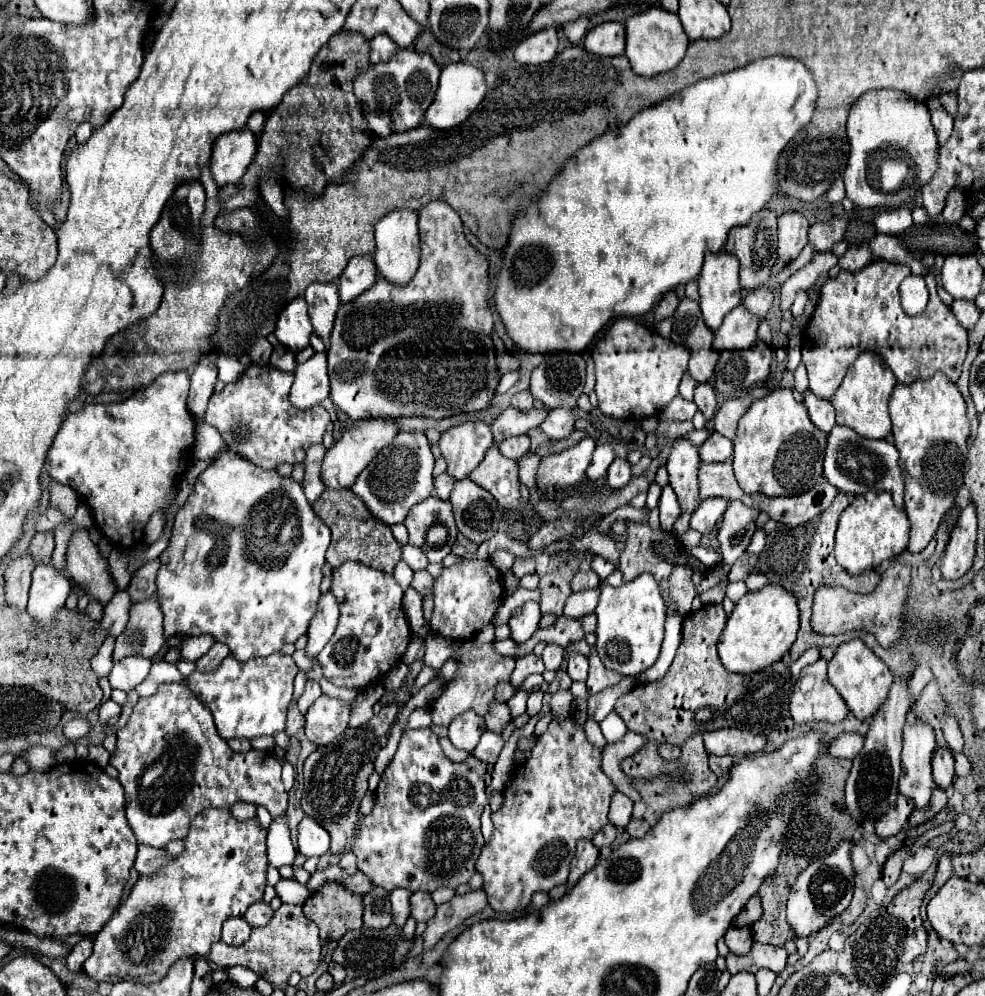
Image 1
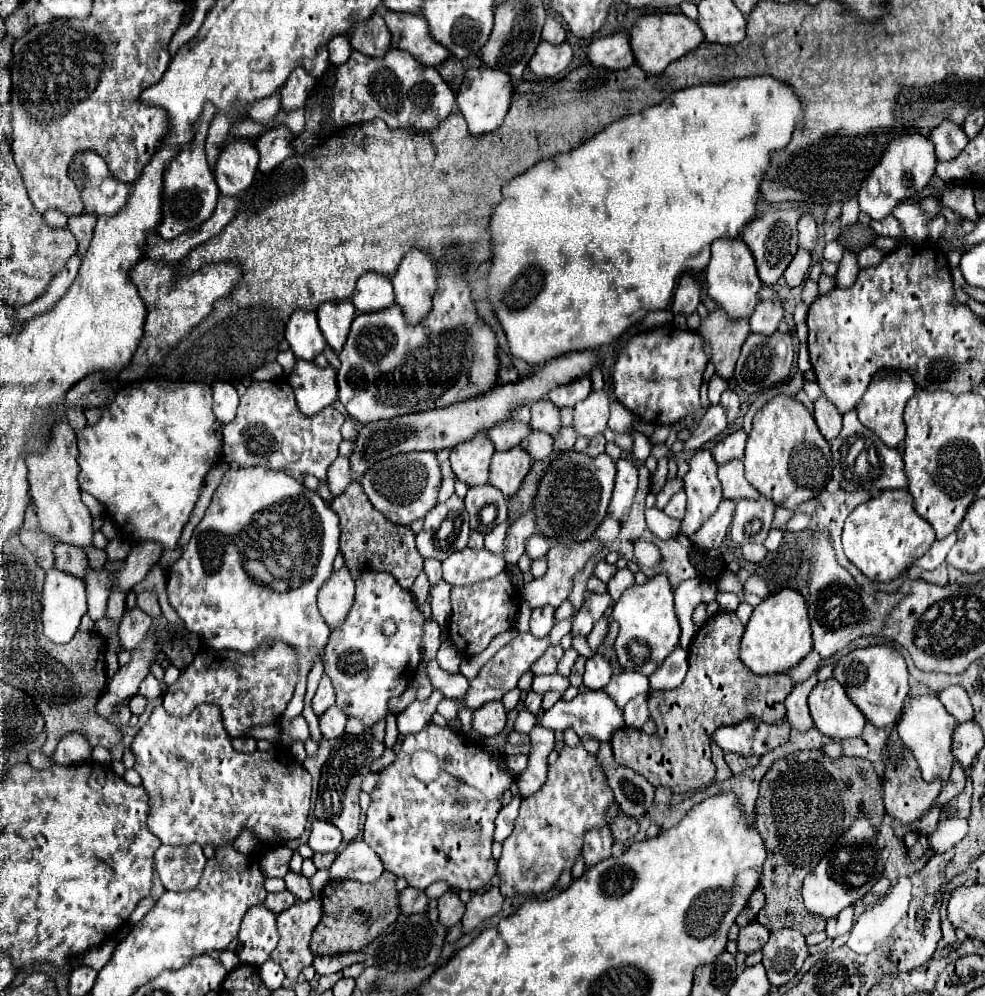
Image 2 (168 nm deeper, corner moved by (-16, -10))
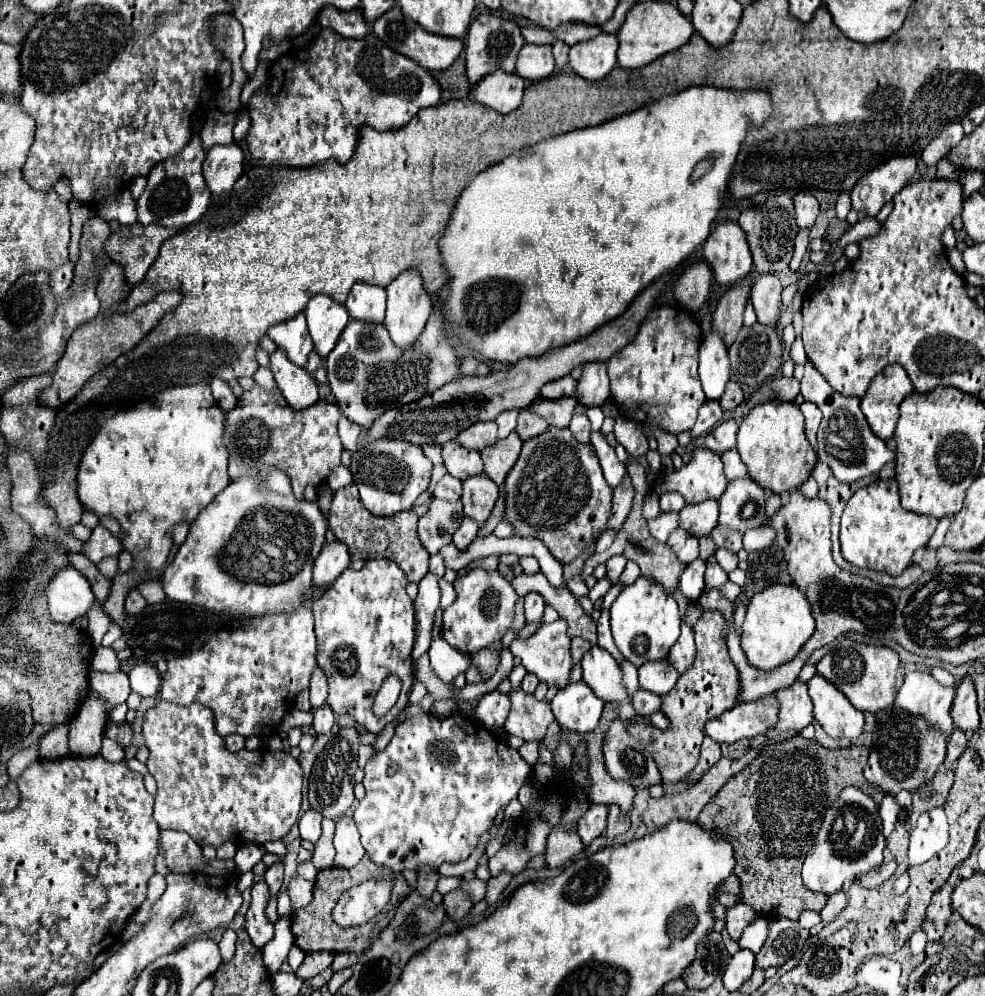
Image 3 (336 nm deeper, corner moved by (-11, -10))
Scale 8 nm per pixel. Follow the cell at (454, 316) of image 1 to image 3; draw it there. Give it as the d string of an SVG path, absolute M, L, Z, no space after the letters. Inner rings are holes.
M433 310L423 334L407 350L399 350L383 324L367 326L357 320L347 324L335 350L325 358L327 378L337 406L343 416L359 424L361 428L371 428L371 424L387 410L397 408L399 404L409 404L419 400L431 390L459 378L459 360L453 346L445 338L445 324L439 310Z

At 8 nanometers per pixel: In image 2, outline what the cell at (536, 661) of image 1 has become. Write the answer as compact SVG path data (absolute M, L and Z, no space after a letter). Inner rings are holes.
M550 646L534 664L532 664L532 674L534 676L540 676L540 674L556 674L556 666L558 666L558 660L562 658L564 650L562 646Z

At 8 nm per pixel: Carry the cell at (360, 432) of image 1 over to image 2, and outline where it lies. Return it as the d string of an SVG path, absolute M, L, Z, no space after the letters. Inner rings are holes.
M598 352L596 354L570 354L568 358L556 358L556 362L538 366L534 374L520 378L516 384L500 384L488 394L484 394L482 398L474 398L464 404L448 406L444 410L428 410L428 412L406 414L406 416L396 416L390 420L378 420L378 422L366 424L362 426L354 442L354 452L350 456L350 470L354 472L354 478L362 478L370 466L390 456L396 456L400 452L416 452L416 450L438 452L444 448L450 450L456 444L472 438L476 432L484 432L492 428L494 424L506 420L516 406L532 404L544 398L544 394L548 394L552 388L560 386L562 382L572 382L574 378L580 378L580 374L588 374L596 360L598 360Z

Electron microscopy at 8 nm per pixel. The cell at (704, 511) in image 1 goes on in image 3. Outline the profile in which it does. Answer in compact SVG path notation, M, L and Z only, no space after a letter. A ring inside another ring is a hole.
M709 498L699 504L687 504L679 512L679 526L685 528L689 534L701 538L707 536L713 526L717 526L717 516L719 516L719 504L717 500Z

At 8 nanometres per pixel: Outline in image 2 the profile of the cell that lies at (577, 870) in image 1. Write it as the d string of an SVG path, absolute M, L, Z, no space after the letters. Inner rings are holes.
M610 828L604 830L590 830L588 836L584 836L584 848L582 848L582 858L586 868L596 866L598 862L606 860L612 856L612 834Z

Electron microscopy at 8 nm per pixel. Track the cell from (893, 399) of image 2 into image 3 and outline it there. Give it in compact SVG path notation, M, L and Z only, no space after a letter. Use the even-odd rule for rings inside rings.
M899 364L883 368L869 384L865 396L861 398L861 410L871 426L871 430L881 438L889 440L893 436L899 404L913 392L913 384Z

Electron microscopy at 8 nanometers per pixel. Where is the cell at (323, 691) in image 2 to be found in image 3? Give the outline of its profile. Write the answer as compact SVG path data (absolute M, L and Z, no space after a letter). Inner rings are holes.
M317 668L317 670L313 672L309 690L311 690L311 706L313 706L313 708L323 706L325 700L327 700L327 676L323 674L321 668Z

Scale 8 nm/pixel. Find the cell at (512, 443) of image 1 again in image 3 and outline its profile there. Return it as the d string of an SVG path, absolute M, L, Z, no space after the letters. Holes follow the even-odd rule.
M527 408L519 412L519 418L517 418L517 434L521 436L521 440L527 440L527 438L533 438L535 434L541 434L545 428L547 428L547 420L541 418L539 414L535 412L529 412Z

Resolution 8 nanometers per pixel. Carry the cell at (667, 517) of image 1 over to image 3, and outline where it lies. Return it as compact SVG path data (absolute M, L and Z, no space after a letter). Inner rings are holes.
M667 492L661 496L661 510L663 512L679 512L685 506L685 500L677 492Z

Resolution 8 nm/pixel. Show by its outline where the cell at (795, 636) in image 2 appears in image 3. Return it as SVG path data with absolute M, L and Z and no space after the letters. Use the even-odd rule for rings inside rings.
M773 584L751 598L741 628L741 648L749 664L761 670L773 670L775 666L795 658L807 642L807 638L811 638L813 630L815 618L811 614L807 594L803 594L793 584Z

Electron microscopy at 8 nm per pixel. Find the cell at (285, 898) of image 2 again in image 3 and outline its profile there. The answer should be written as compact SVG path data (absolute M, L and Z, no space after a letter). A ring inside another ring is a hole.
M279 856L279 862L275 862L273 866L267 868L267 872L265 872L265 882L269 884L271 898L277 898L279 888L281 888L281 884L283 884L283 856Z

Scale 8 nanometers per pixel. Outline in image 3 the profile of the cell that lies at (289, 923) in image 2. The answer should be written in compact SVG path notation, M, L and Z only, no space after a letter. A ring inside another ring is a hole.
M293 876L289 886L287 886L287 894L291 898L291 914L303 906L307 906L307 902L311 902L311 892L313 892L313 882L301 878L301 876Z

